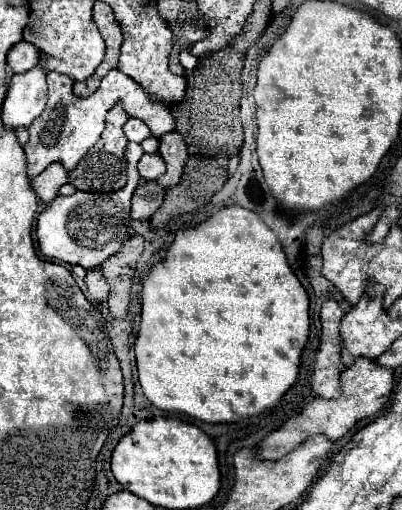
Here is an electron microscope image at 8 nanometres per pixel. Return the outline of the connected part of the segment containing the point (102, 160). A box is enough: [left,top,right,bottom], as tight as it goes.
[69,103,129,193]

